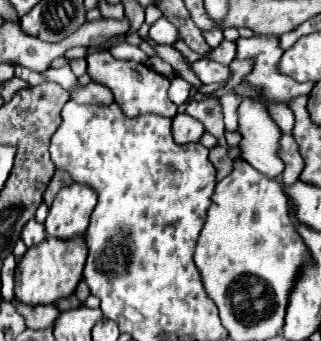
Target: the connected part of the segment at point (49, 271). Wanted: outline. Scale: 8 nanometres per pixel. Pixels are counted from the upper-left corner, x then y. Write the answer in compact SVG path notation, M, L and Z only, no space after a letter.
M84 235L66 241L46 237L44 243L30 247L24 253L24 257L18 261L16 299L26 305L48 305L54 303L56 299L72 295L76 291L76 285L82 281L86 255L88 255L88 247Z

